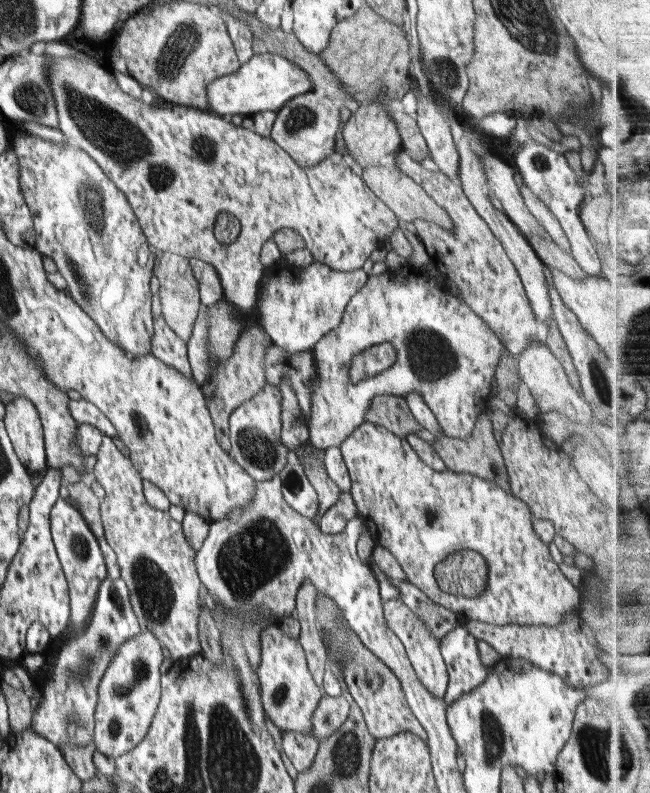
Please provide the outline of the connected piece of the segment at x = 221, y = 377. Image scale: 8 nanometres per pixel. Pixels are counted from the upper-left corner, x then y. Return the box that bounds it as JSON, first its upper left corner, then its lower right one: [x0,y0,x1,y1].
[201,326,272,452]

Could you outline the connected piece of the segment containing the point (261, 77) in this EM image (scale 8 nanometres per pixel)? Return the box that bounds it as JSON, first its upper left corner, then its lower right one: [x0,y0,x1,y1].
[206,48,312,119]

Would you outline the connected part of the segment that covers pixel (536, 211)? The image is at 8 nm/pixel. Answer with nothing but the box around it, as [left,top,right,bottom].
[514,168,571,252]

